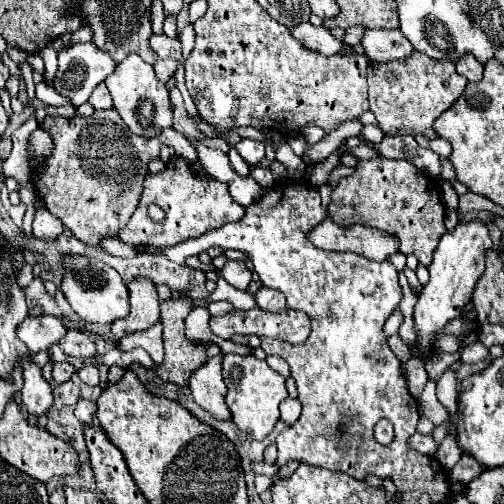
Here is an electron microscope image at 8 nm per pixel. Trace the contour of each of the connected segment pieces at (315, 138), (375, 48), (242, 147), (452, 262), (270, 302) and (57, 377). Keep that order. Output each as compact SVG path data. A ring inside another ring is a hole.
M310 125L310 127L306 127L306 129L302 131L302 135L304 135L304 139L306 139L308 145L314 145L314 143L318 143L320 139L326 137L326 131L320 129L320 127L316 127L316 125Z
M366 29L362 37L366 57L374 63L388 63L406 59L414 49L400 29Z
M242 139L238 143L238 153L248 163L260 163L264 159L264 143L262 141L254 141L254 139Z
M474 219L468 223L458 223L452 231L444 233L436 251L434 251L434 261L428 267L430 271L430 281L422 287L418 295L418 303L414 307L414 327L416 327L416 341L410 347L414 355L428 357L432 351L432 335L440 331L450 319L458 317L464 309L466 303L470 303L472 291L480 275L484 273L484 263L486 263L486 253L492 249L492 239L488 233L488 227L484 221Z
M260 287L258 293L254 295L256 299L256 305L264 311L270 311L270 313L278 313L282 309L286 309L286 297L284 293L276 291L276 289L268 289L268 287Z
M54 363L54 367L52 367L52 377L54 377L54 381L56 383L64 383L64 381L68 381L72 375L74 375L74 367L70 365L70 363Z

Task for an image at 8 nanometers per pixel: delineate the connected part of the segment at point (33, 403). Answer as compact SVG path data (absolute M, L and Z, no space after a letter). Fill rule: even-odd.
M28 365L28 371L24 371L24 387L22 387L22 401L28 409L28 413L42 415L48 413L52 407L52 387L42 377L42 371L38 367Z

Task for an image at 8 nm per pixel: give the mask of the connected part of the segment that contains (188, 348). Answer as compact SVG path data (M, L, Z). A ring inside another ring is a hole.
M180 291L172 299L160 303L160 321L164 325L164 353L166 353L166 357L164 357L162 365L156 369L156 373L158 373L160 379L176 383L176 385L186 385L188 377L192 375L192 371L196 371L208 359L221 352L217 345L213 344L209 347L194 345L194 343L190 343L186 339L186 335L184 335L184 319L186 319L188 311L192 311L192 307L194 307L194 299L192 299L192 295L188 291Z

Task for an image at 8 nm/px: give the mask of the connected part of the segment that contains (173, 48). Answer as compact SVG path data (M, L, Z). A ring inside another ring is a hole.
M160 33L160 35L152 35L152 37L150 37L150 47L152 47L152 51L154 51L160 59L166 59L166 57L176 59L176 61L182 59L180 43L178 43L176 39L166 37L164 33Z

